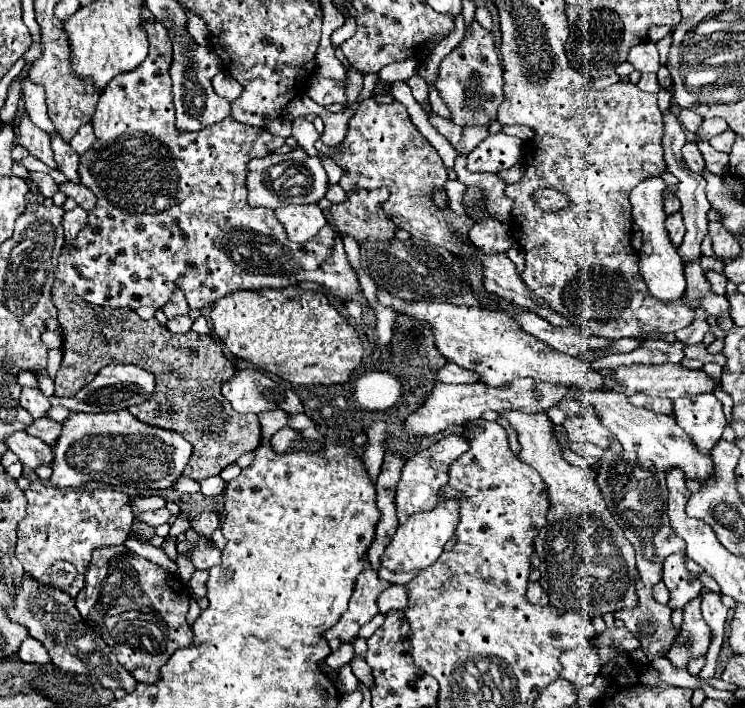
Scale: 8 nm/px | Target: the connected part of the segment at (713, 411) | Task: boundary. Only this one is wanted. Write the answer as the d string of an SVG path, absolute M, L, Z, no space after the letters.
M713 393L673 401L673 417L701 453L711 453L727 423L721 401Z

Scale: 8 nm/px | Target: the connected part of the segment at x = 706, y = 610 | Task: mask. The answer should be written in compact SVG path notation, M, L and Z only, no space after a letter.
M705 593L703 595L703 603L701 603L701 611L703 611L703 619L707 621L707 625L711 627L713 639L707 651L707 663L703 667L703 671L699 673L701 679L711 679L715 677L715 667L717 667L717 657L719 657L719 649L723 643L723 627L727 621L727 607L721 603L719 593Z

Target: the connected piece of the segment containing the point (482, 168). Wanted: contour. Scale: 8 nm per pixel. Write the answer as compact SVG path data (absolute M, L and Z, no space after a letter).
M505 133L487 135L469 155L467 171L471 173L499 173L513 167L523 157L523 141Z

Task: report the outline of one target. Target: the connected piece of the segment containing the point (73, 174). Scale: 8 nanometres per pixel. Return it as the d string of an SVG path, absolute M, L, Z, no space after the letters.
M51 133L51 149L53 149L53 157L57 161L59 171L65 173L69 181L79 183L79 177L77 177L79 155L59 137L59 133Z

